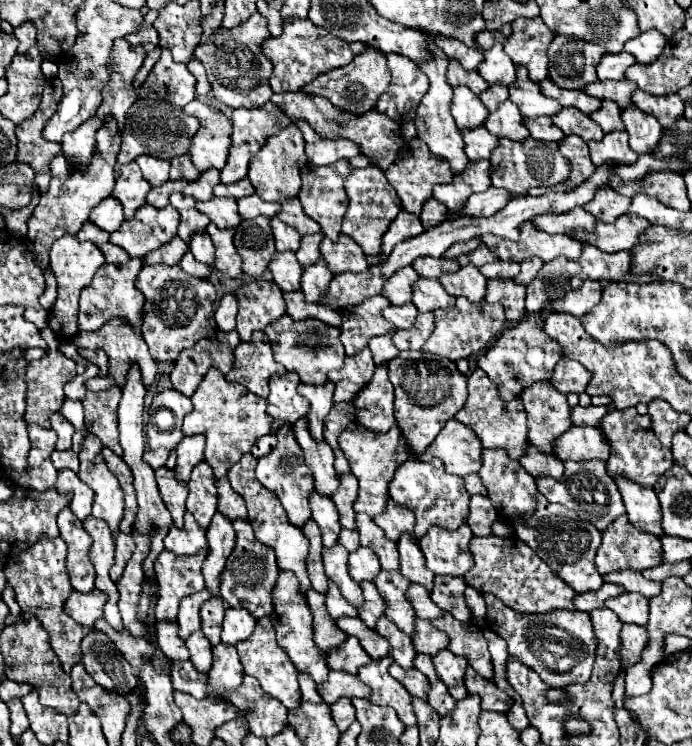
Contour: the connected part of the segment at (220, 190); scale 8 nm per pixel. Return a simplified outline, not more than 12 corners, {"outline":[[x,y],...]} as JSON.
{"outline":[[248,178],[218,184],[214,196],[244,198],[252,196],[256,188]]}

